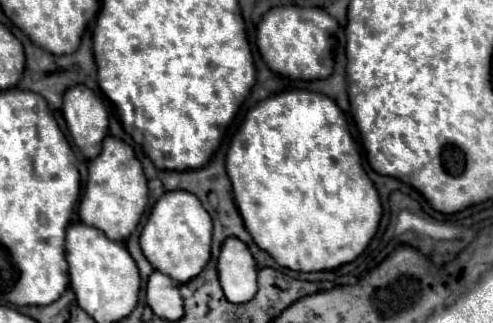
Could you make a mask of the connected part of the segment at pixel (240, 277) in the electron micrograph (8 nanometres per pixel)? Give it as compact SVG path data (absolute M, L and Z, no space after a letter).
M228 238L222 244L218 258L218 278L224 290L224 296L232 304L242 304L254 298L256 294L256 262L238 238Z

